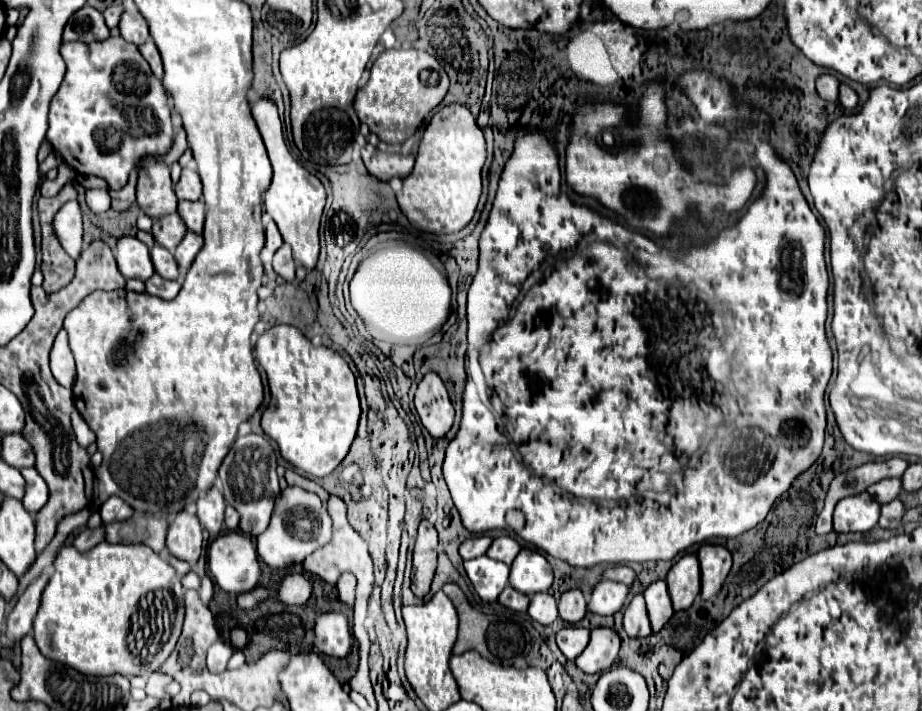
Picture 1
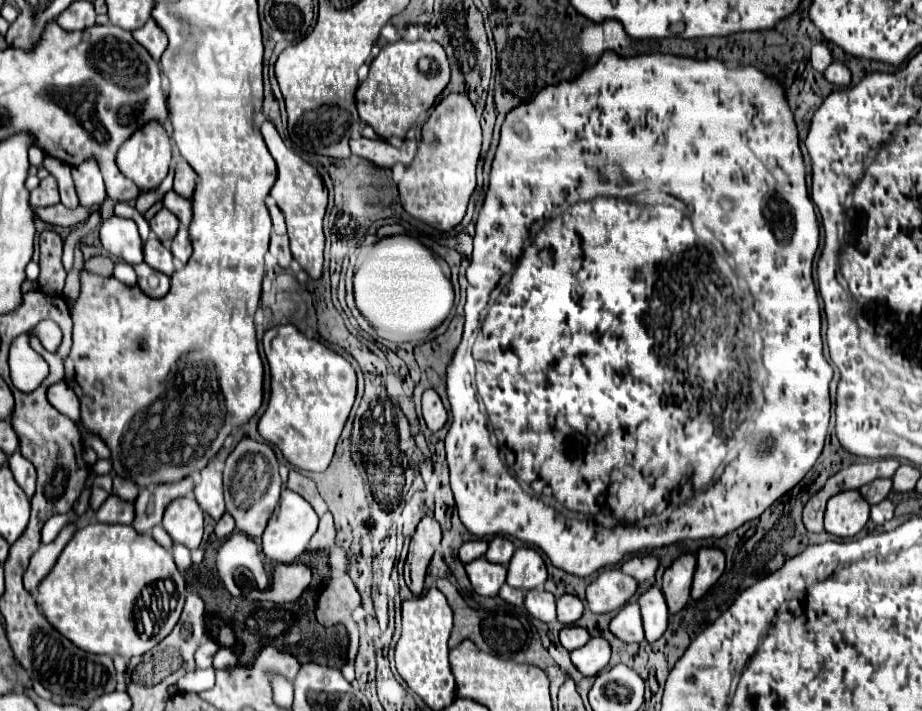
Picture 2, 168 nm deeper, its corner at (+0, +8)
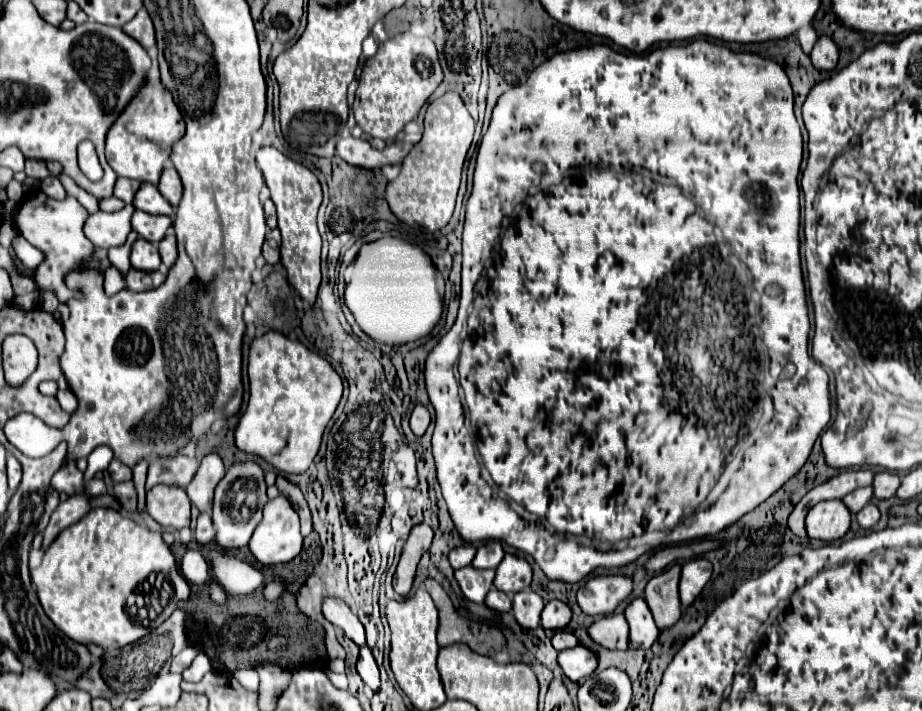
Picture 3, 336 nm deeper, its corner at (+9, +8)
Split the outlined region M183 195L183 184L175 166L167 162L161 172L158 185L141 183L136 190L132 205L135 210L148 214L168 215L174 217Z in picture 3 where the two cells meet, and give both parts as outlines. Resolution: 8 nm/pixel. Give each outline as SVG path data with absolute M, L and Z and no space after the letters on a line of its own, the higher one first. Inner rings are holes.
M166 163L157 187L164 199L172 205L173 210L177 210L183 195L183 184L173 163Z
M141 183L140 188L136 190L132 205L135 210L142 210L148 214L168 215L174 217L174 210L168 200L158 191L157 185L151 183Z

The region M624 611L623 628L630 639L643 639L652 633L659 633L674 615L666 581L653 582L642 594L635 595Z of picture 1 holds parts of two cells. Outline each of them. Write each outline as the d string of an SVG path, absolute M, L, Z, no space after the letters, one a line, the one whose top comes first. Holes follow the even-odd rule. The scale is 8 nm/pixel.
M662 579L653 582L642 592L642 596L645 599L651 631L657 634L674 615L666 581Z
M641 593L635 595L626 606L623 628L630 639L643 639L652 634L645 599Z

